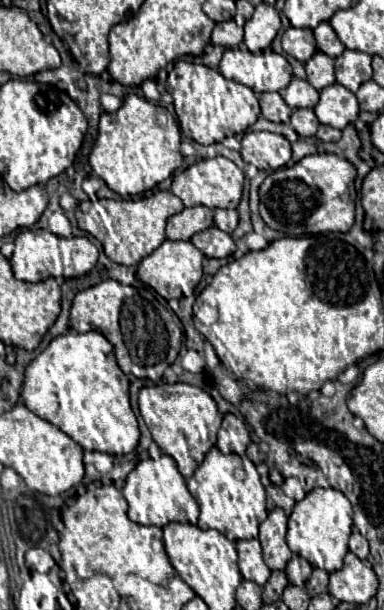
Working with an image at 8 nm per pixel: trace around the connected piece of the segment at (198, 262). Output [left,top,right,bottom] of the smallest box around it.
[136,240,204,300]

